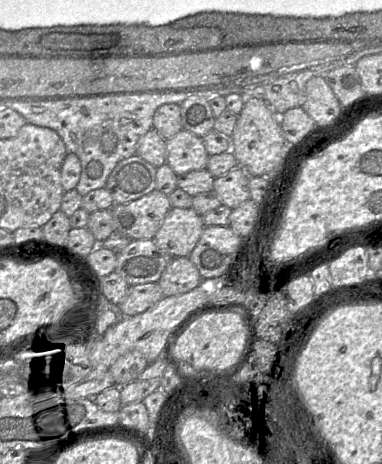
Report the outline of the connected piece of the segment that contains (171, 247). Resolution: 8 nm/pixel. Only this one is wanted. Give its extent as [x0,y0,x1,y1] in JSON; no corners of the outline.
[153,207,205,257]

